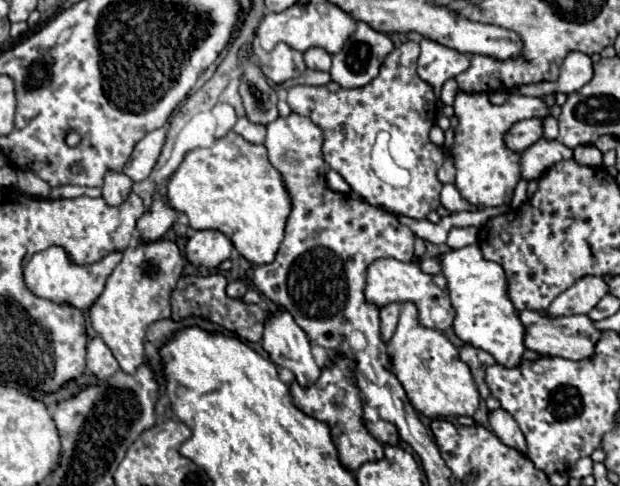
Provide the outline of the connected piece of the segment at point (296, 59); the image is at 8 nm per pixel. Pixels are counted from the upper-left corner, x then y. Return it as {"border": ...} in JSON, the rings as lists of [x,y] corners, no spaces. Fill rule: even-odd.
{"border":[[[284,42],[276,44],[276,48],[270,52],[270,56],[272,56],[270,66],[262,68],[262,72],[268,80],[272,80],[276,84],[290,80],[290,78],[298,78],[306,70],[304,54],[296,52],[294,48],[290,48]]]}

